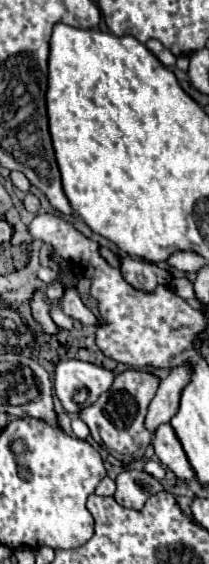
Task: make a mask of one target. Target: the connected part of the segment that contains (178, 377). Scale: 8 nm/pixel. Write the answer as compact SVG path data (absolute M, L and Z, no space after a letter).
M178 367L170 371L170 375L160 383L144 421L150 433L154 433L162 423L168 423L176 415L180 405L180 393L182 387L188 383L188 379L190 379L188 367Z

